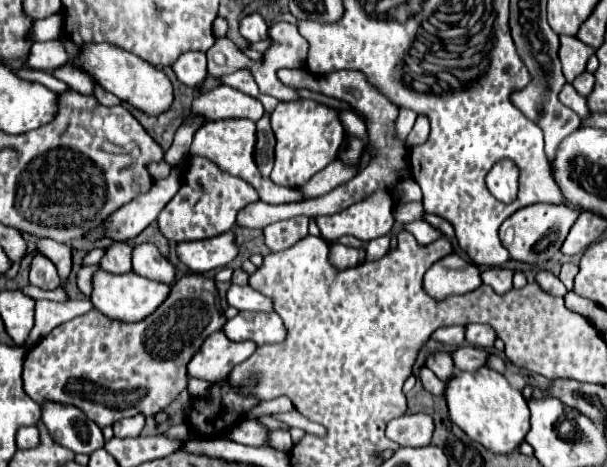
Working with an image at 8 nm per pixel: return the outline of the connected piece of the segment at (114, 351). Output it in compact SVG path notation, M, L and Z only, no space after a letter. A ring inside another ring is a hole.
M189 273L171 285L171 293L165 303L161 303L159 309L141 323L113 323L97 309L91 309L89 313L55 327L33 349L29 349L23 363L23 389L37 403L49 399L77 405L87 413L89 419L103 427L137 413L155 415L167 407L183 389L187 389L187 363L199 351L203 341L211 333L219 331L225 321L227 317L221 311L215 281L199 273Z

